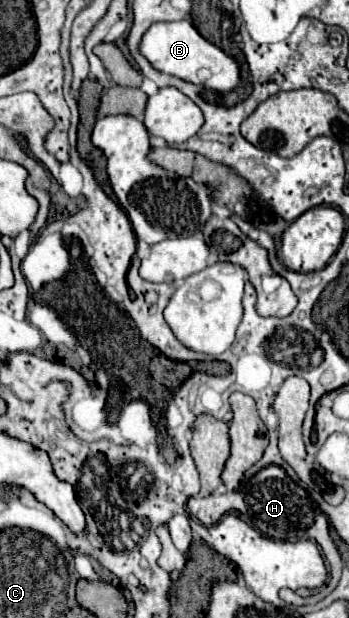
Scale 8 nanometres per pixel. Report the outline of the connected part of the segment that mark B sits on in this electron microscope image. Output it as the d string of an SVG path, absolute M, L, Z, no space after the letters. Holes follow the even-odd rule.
M191 19L183 21L173 21L173 23L157 23L149 27L149 33L145 33L143 43L141 43L141 53L149 59L149 63L169 75L175 75L179 79L209 87L219 93L227 93L239 87L241 75L239 75L239 65L237 61L227 55L221 47L209 43L193 25ZM201 71L207 71L201 75Z

